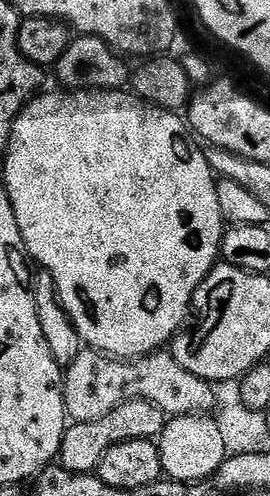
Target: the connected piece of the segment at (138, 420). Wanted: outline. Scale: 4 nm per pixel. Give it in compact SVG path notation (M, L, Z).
M127 399L122 405L110 409L110 413L106 413L106 417L98 417L98 421L72 423L62 437L58 456L59 466L64 467L70 473L79 475L95 472L96 467L100 464L100 456L105 451L126 441L159 440L164 431L165 422L165 413L162 409L158 409L158 405L145 399Z

